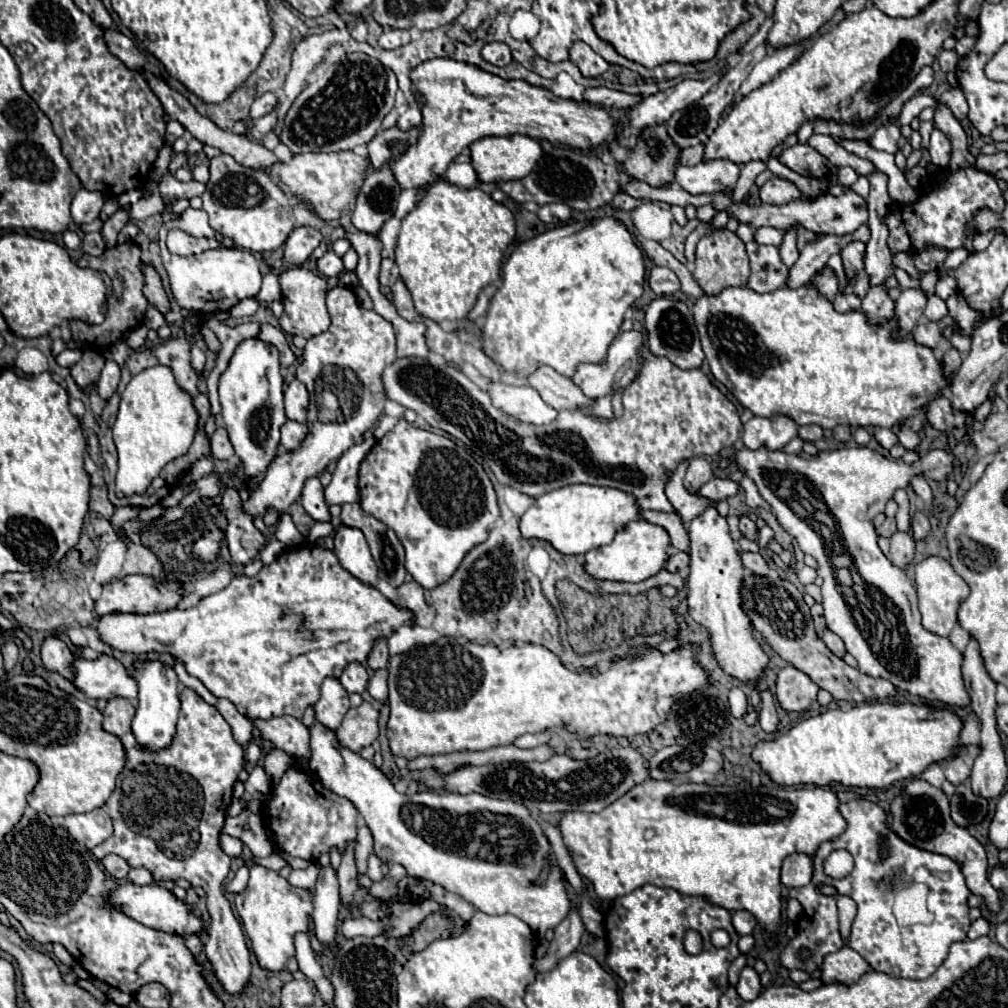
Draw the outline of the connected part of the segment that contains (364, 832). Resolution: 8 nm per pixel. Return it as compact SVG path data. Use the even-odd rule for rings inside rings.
M361 827L361 829L359 829L359 835L357 835L357 851L355 851L357 869L359 869L361 875L365 873L367 857L369 857L371 851L373 851L373 837L369 835L369 829L367 829L367 827Z

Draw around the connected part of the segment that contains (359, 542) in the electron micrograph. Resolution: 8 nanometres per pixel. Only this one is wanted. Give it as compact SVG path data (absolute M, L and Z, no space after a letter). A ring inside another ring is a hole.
M341 527L335 537L335 553L341 567L345 567L361 583L375 587L379 581L379 569L371 557L369 545L361 531L351 527Z

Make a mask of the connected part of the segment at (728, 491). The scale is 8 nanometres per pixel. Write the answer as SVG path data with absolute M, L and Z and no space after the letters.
M711 479L709 483L705 483L703 487L697 489L699 497L707 497L711 501L721 501L727 499L731 495L735 495L739 491L739 485L735 481L727 481L727 479Z

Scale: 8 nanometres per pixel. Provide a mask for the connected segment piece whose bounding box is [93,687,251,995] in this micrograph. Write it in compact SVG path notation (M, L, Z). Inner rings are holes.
M183 687L179 697L181 713L173 743L159 751L139 745L127 751L125 769L117 777L117 787L105 803L115 831L93 849L93 855L101 861L105 855L115 853L131 867L149 869L155 881L175 881L183 877L193 887L203 887L211 915L205 943L207 961L223 989L229 995L241 995L249 985L251 961L243 929L221 889L231 867L231 857L221 849L219 835L225 811L231 803L233 783L245 765L245 749L233 739L231 727L221 713L207 705L195 691Z

